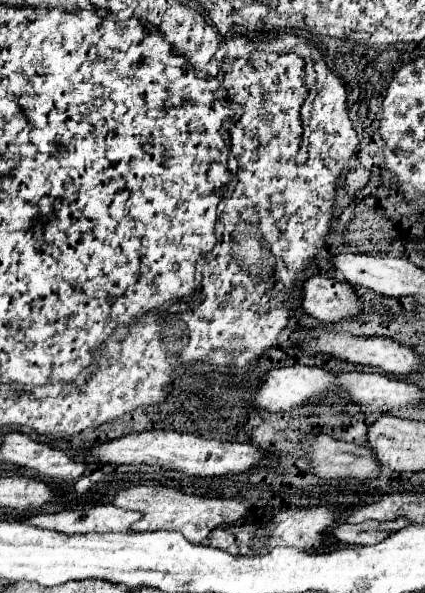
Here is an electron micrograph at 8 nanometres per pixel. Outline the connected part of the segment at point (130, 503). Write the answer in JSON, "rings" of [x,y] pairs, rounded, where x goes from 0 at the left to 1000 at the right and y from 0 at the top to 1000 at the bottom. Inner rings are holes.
{"rings":[[[315,818],[292,828],[282,828],[268,841],[268,848],[287,858],[315,858],[339,865],[334,879],[315,882],[315,895],[424,895],[447,916],[475,916],[489,909],[494,895],[560,879],[579,865],[579,852],[560,841],[518,841],[518,838],[471,838],[471,835],[442,835],[405,821],[386,818]]]}

